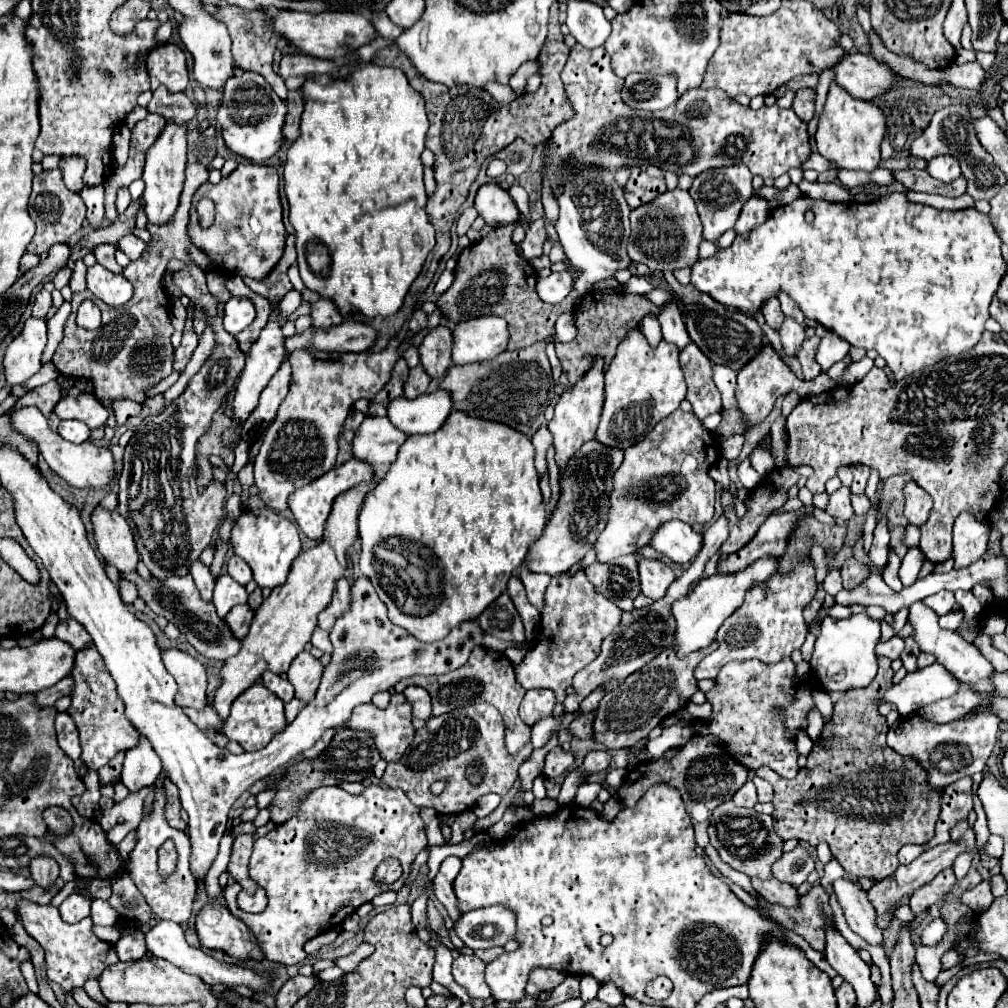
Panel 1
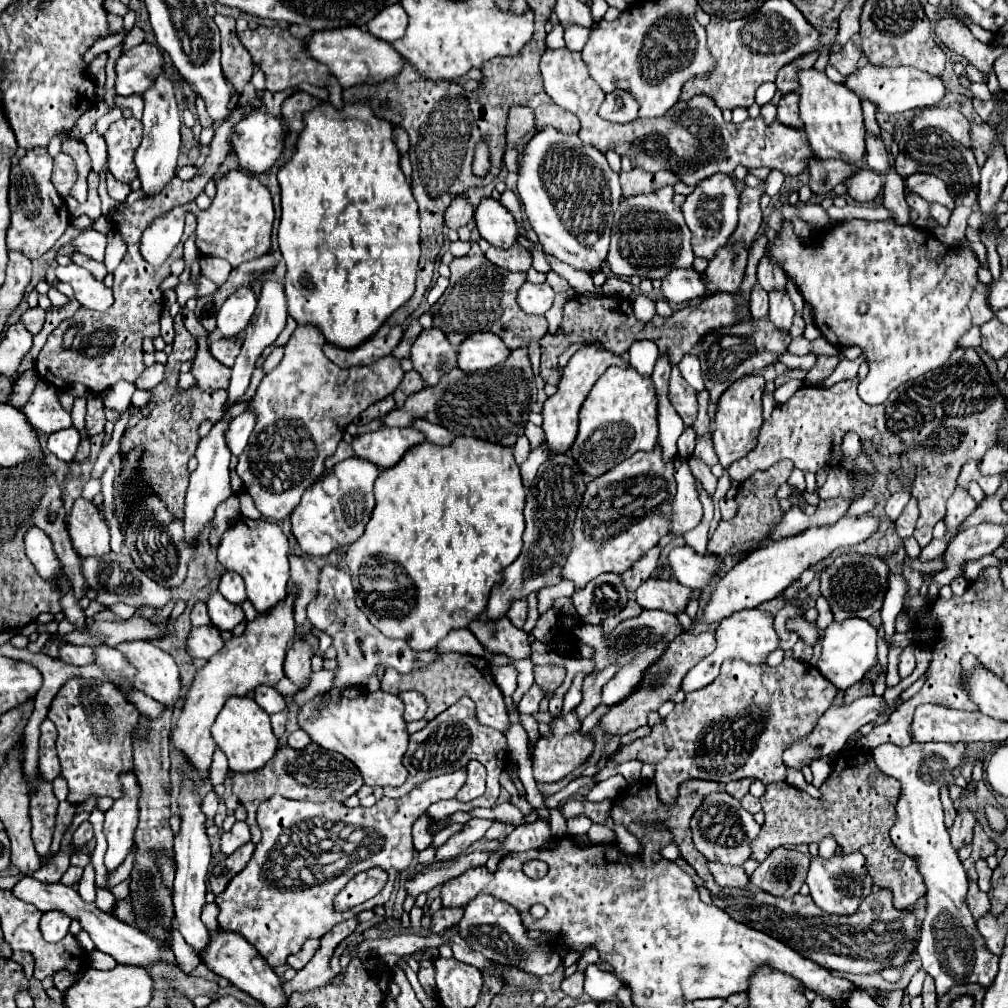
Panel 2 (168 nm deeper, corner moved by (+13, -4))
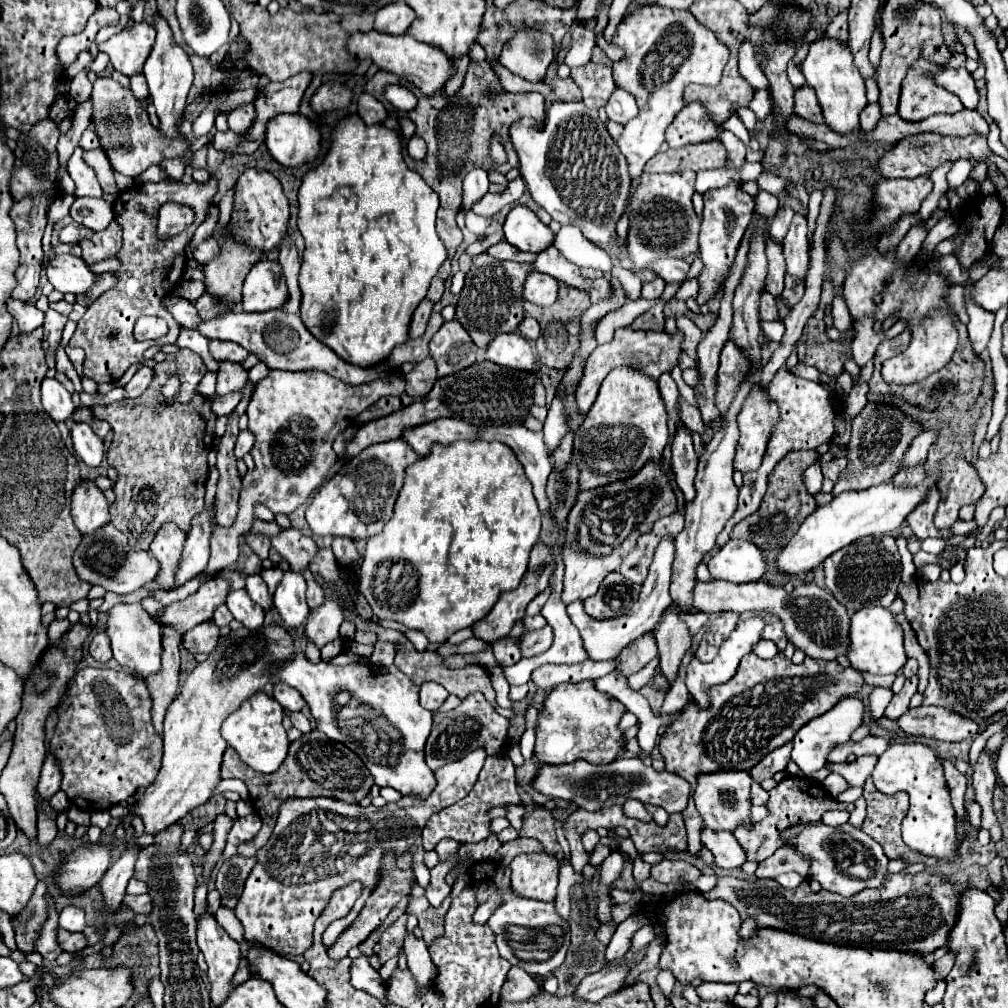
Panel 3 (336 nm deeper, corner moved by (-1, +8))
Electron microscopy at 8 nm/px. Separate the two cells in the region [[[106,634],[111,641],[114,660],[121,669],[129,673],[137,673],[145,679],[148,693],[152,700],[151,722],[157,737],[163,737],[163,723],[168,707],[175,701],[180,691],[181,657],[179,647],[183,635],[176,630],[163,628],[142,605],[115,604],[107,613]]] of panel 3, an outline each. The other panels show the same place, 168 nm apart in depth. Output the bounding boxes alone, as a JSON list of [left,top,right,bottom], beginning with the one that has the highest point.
[[106,604,163,679],[145,628,183,737]]

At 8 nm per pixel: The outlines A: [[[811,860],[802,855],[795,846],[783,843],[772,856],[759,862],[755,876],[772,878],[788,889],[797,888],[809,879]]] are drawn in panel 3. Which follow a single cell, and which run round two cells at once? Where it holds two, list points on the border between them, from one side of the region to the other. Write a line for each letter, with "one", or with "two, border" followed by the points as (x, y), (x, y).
A: two, border (775, 879), (783, 873), (796, 872), (805, 880)

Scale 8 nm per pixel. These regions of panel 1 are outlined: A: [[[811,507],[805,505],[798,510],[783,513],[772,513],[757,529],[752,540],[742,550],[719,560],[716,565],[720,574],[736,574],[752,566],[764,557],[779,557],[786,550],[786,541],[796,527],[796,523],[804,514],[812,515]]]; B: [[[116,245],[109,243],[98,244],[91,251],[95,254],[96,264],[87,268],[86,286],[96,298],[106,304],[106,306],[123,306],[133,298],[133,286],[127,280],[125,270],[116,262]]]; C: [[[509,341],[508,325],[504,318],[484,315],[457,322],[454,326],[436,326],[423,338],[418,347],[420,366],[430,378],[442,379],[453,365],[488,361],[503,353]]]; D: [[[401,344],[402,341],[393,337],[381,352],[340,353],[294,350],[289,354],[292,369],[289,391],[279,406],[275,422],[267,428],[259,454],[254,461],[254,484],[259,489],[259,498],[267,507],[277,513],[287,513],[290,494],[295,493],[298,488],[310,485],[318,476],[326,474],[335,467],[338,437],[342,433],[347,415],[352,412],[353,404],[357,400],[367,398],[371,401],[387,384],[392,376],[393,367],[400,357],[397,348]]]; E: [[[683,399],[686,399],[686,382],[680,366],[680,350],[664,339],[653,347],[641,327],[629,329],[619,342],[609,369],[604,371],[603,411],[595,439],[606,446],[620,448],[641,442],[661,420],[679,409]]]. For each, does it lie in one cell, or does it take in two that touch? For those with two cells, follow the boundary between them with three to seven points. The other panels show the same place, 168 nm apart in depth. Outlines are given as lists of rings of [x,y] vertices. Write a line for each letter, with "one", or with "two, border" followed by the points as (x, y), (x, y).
A: one
B: two, border (96, 263), (115, 273), (124, 273)
C: two, border (451, 327), (451, 360), (454, 364)
D: one
E: one

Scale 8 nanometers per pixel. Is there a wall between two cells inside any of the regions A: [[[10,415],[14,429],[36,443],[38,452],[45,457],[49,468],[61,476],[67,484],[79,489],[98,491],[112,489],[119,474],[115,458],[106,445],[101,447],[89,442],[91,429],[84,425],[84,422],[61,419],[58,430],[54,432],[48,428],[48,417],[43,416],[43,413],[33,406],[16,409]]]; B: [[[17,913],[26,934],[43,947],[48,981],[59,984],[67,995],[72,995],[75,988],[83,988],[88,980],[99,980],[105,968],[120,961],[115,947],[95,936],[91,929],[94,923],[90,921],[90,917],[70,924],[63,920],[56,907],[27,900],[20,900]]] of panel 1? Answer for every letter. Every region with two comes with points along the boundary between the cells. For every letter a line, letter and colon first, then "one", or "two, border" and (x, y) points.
A: two, border (57, 431), (62, 437), (74, 443), (87, 440)
B: one

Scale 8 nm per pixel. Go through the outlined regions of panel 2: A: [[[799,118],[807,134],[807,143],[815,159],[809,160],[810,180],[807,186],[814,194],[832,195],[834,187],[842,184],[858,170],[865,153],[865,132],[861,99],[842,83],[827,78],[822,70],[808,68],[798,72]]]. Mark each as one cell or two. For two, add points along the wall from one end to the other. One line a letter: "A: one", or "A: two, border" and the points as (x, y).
A: two, border (816, 158), (822, 160), (841, 160), (857, 165)

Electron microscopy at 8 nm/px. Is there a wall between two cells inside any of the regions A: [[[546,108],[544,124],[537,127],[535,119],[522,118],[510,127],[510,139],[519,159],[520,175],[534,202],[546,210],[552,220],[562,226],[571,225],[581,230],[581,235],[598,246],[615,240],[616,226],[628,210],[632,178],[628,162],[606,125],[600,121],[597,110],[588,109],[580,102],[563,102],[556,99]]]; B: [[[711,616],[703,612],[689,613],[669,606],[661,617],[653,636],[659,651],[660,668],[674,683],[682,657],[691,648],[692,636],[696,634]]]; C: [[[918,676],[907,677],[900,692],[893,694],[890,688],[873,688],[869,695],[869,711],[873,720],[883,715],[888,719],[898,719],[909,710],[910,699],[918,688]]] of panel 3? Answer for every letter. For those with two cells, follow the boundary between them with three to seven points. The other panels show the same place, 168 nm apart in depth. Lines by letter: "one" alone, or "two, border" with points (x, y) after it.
A: one
B: two, border (680, 610), (678, 616), (686, 624), (691, 636)
C: two, border (893, 694), (883, 711), (884, 714)

